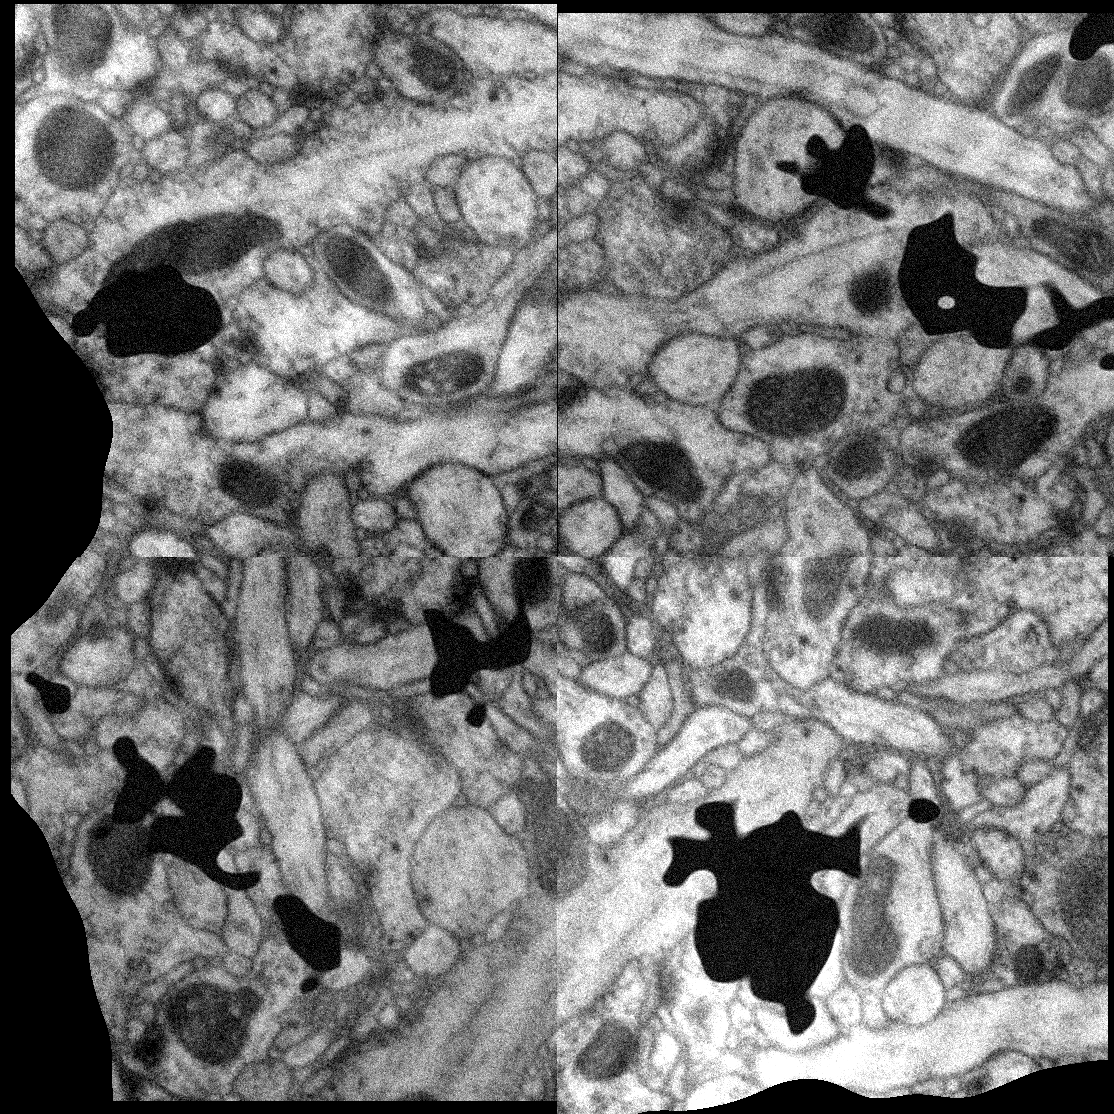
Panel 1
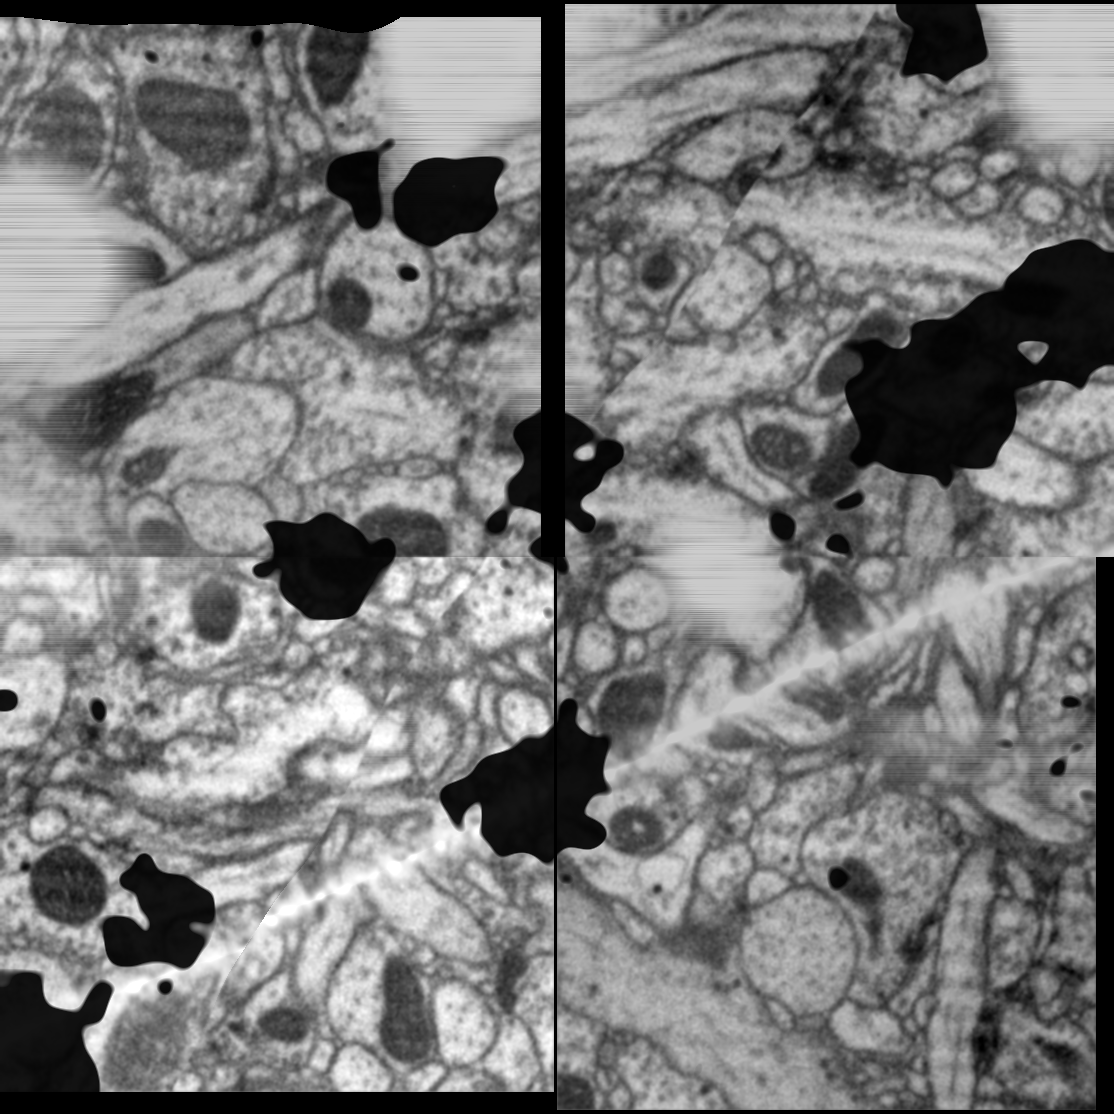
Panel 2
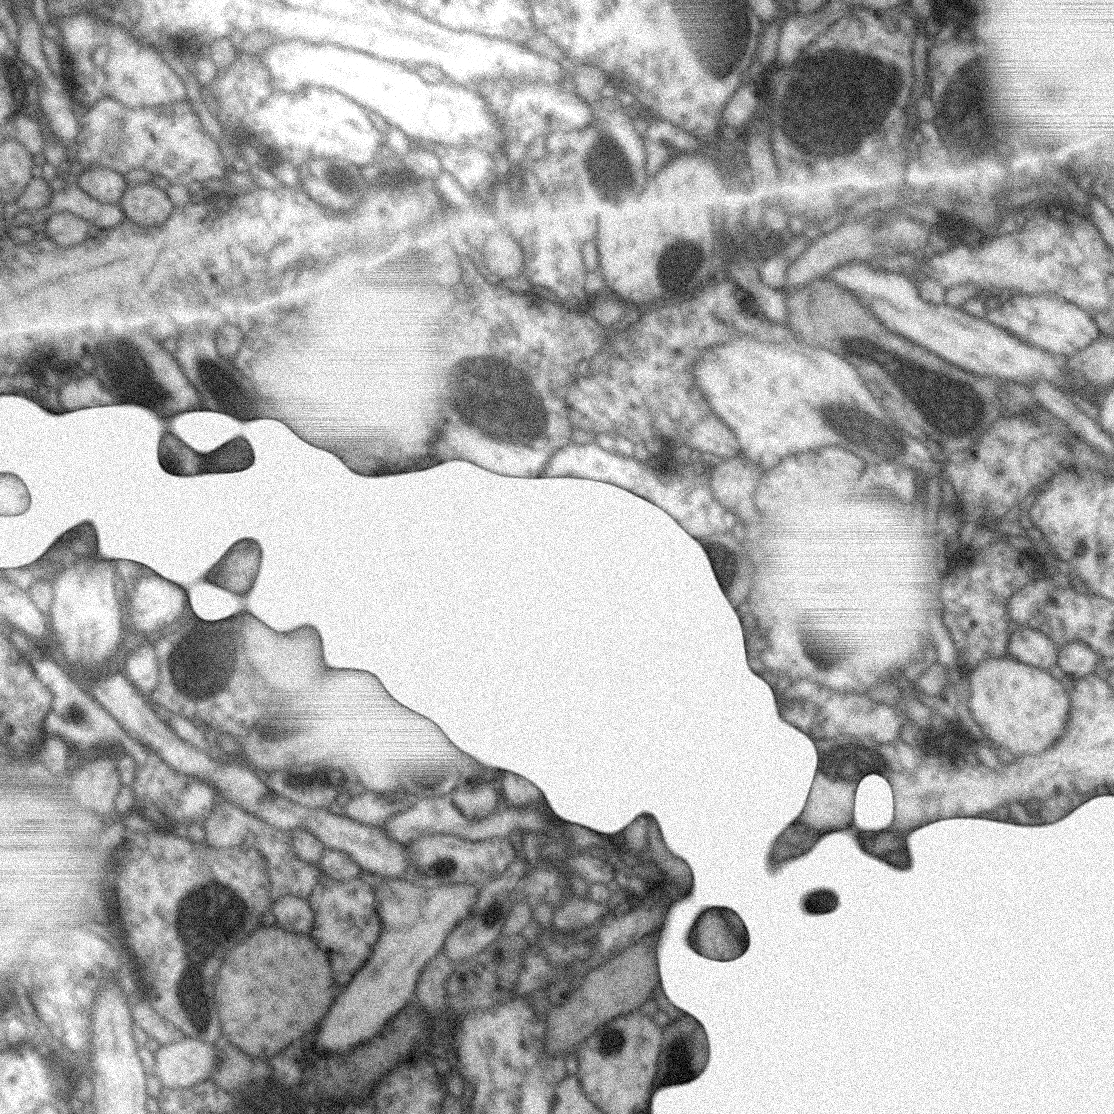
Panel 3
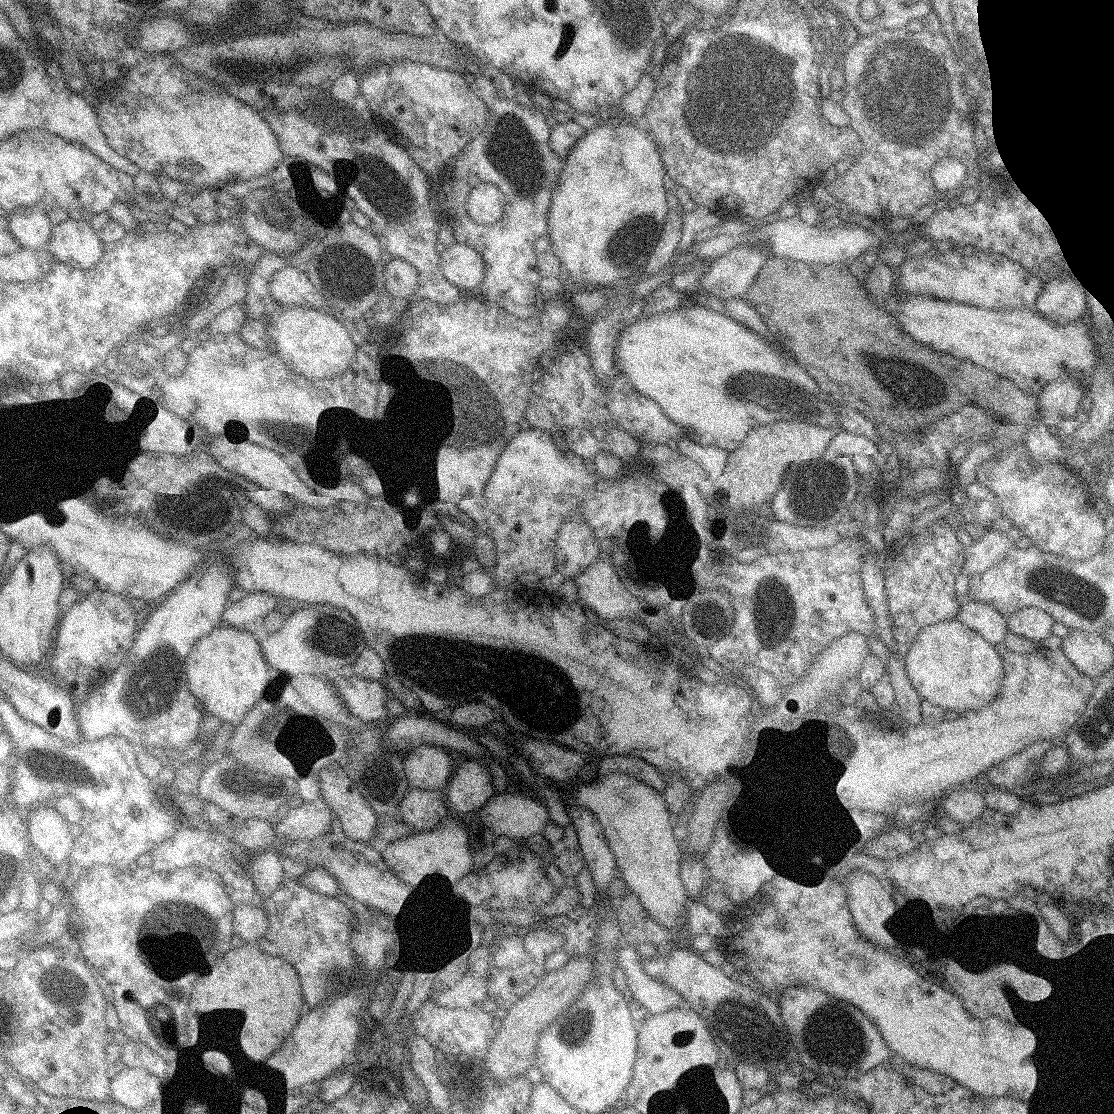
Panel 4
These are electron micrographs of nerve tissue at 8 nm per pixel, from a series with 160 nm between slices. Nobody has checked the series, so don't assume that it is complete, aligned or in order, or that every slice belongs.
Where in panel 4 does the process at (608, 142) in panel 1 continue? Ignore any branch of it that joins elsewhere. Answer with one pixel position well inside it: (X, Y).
(462, 265)

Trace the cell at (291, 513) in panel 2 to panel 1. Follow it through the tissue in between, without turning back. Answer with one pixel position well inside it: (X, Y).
(912, 343)

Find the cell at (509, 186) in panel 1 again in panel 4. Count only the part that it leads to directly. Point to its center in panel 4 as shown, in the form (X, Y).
(311, 342)

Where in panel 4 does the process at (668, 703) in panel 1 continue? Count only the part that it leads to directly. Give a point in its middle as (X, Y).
(422, 810)

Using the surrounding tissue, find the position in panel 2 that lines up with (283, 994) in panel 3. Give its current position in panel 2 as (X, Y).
(783, 957)

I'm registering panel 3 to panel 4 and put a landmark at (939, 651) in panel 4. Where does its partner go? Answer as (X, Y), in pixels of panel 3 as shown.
(995, 681)

